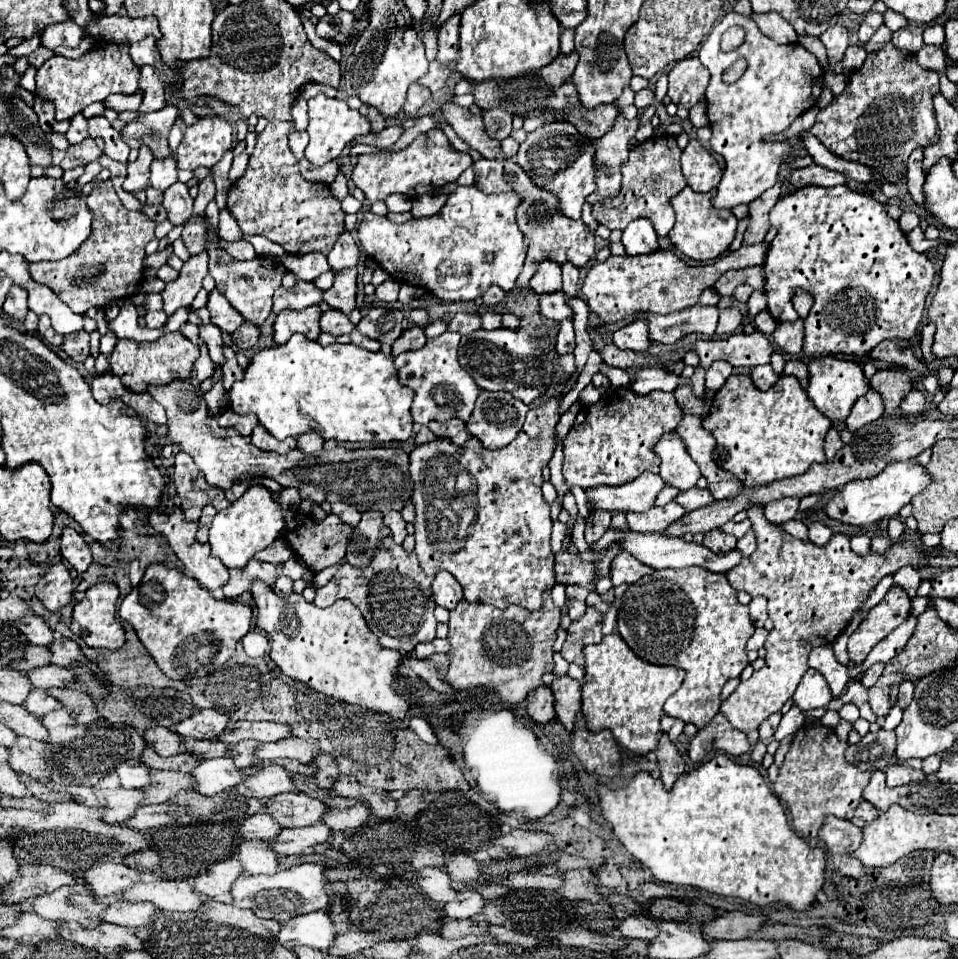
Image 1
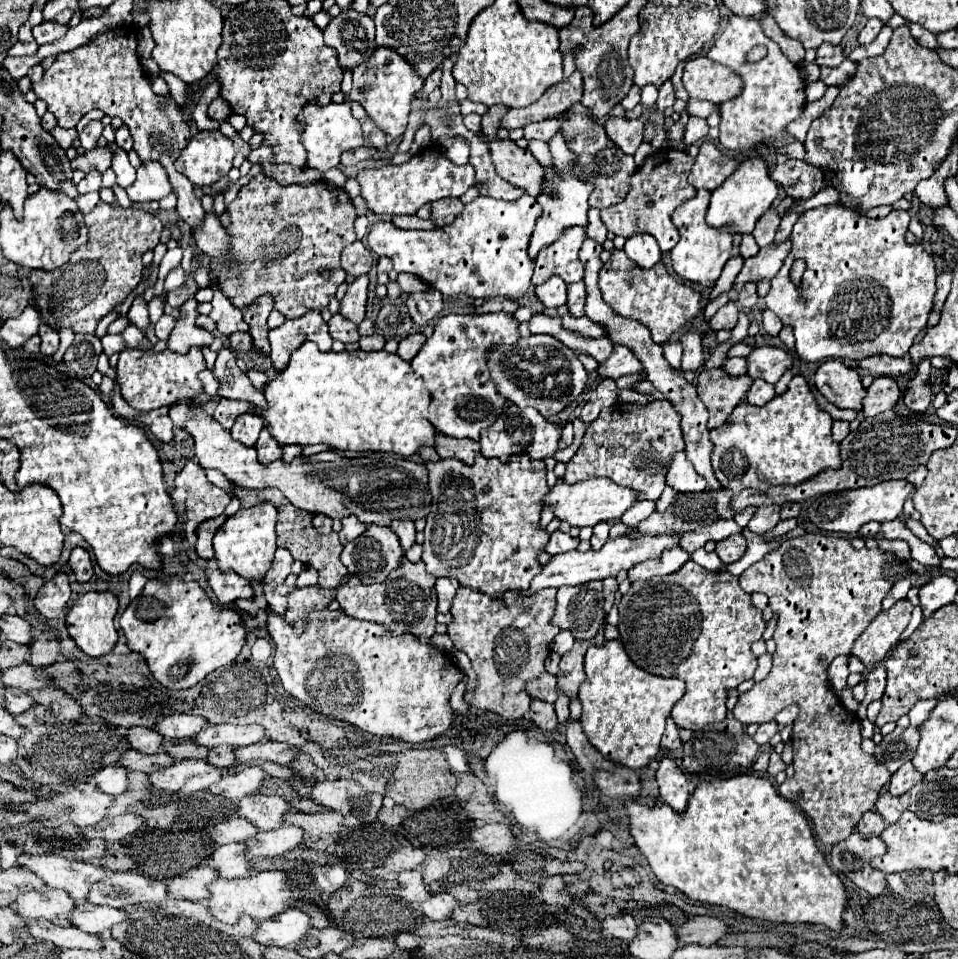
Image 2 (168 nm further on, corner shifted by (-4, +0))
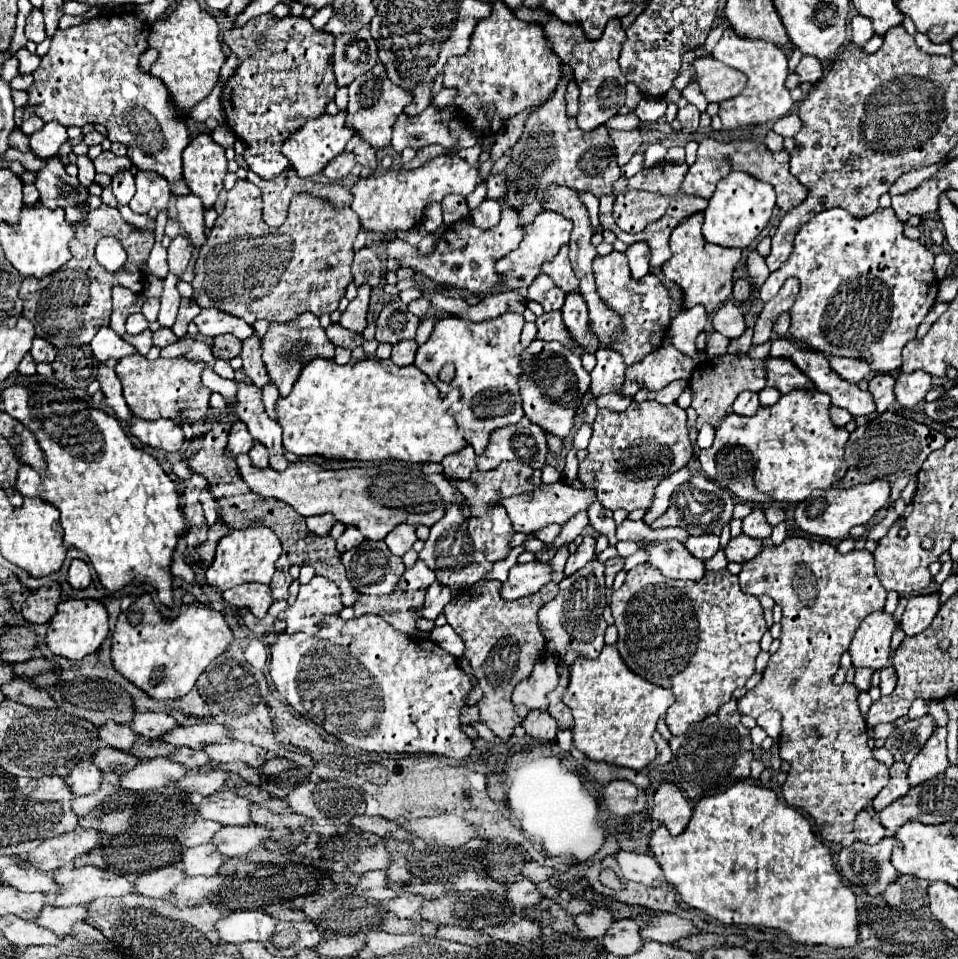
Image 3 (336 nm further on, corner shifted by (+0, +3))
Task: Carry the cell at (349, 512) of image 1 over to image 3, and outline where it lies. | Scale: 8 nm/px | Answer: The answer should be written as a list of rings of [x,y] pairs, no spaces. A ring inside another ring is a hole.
[[[347,526],[347,528],[345,528],[345,532],[343,532],[343,536],[337,540],[337,550],[339,550],[339,552],[351,550],[351,548],[359,546],[359,544],[361,544],[361,540],[363,540],[361,532],[359,532],[357,528],[353,528],[353,526]]]

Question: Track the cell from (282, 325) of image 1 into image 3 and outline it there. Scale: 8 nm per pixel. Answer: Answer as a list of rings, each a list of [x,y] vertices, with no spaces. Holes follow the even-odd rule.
[[[305,312],[301,316],[297,316],[295,320],[289,320],[285,324],[277,324],[273,322],[267,330],[267,334],[263,336],[263,362],[267,366],[269,378],[271,382],[279,388],[281,396],[287,396],[293,388],[293,382],[299,376],[301,366],[311,360],[311,358],[333,358],[335,346],[329,342],[329,338],[325,336],[325,330],[319,324],[319,318],[313,316],[311,312]]]

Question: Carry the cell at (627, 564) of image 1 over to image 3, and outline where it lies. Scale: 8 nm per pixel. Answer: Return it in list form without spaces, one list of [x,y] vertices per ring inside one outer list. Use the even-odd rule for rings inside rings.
[[[665,540],[659,544],[651,544],[643,548],[649,556],[647,564],[657,568],[665,578],[681,578],[681,580],[701,580],[705,574],[705,566],[697,560],[681,542]]]

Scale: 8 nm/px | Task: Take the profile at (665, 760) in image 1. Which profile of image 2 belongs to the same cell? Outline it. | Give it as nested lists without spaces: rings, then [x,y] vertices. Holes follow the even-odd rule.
[[[667,757],[661,759],[657,771],[657,783],[659,783],[659,803],[669,805],[677,813],[683,813],[691,797],[689,781],[687,775],[675,765],[673,759]]]

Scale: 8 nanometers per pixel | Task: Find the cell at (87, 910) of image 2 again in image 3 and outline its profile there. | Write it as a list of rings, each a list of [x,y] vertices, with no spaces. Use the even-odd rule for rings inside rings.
[[[47,906],[37,916],[37,924],[53,930],[55,934],[67,936],[75,922],[85,922],[89,918],[89,910],[85,906],[71,906],[71,908],[59,908],[59,906]]]

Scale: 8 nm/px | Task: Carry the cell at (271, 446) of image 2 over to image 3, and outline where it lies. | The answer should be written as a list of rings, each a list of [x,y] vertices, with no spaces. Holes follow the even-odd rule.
[[[259,440],[253,442],[253,448],[249,450],[249,456],[251,456],[253,466],[257,466],[257,468],[265,468],[269,464],[269,452],[265,452],[265,446]]]

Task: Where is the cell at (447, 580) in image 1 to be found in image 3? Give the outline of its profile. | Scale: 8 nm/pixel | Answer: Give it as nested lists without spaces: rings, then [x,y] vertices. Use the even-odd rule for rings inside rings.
[[[433,582],[431,588],[427,590],[427,596],[425,596],[425,610],[423,610],[423,618],[427,620],[435,620],[445,604],[453,598],[453,592],[449,588],[445,588],[445,584],[439,584],[439,582]]]

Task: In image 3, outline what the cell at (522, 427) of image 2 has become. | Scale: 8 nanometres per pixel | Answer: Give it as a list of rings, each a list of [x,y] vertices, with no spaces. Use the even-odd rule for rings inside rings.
[[[529,418],[509,428],[497,428],[489,438],[489,448],[475,458],[479,470],[493,470],[505,460],[517,460],[531,468],[543,468],[547,456],[545,430],[533,424]]]

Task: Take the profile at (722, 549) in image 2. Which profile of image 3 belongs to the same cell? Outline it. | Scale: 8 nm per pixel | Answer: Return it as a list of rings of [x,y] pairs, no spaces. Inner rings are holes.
[[[741,534],[737,538],[731,538],[723,552],[725,552],[725,556],[727,556],[729,562],[741,562],[743,564],[743,562],[755,558],[761,552],[761,548],[763,548],[761,540],[753,540],[749,536]]]

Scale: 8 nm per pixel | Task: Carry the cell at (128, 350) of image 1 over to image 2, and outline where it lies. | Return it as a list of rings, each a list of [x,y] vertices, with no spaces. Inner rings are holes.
[[[191,347],[187,355],[179,355],[169,349],[161,353],[127,349],[119,355],[117,381],[121,387],[121,395],[133,409],[151,411],[159,407],[171,407],[177,403],[191,403],[203,391],[203,383],[197,377],[197,373],[203,369],[205,359],[201,349],[197,347]]]

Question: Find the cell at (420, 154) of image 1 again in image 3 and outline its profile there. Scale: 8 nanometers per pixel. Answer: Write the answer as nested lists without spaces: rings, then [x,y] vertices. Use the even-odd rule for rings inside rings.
[[[437,156],[431,162],[415,168],[415,170],[387,170],[379,176],[359,178],[351,192],[353,202],[351,208],[359,216],[361,226],[375,232],[389,232],[389,230],[409,230],[421,224],[423,210],[433,204],[441,202],[447,194],[461,194],[467,196],[479,184],[479,172],[467,160],[459,156]]]

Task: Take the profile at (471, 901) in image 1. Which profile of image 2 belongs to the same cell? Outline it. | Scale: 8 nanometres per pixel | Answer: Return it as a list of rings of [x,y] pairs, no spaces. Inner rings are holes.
[[[437,893],[431,899],[423,901],[419,905],[419,911],[423,913],[425,919],[441,921],[441,919],[449,919],[449,915],[455,909],[455,905],[457,905],[457,901],[453,899],[451,893]]]

